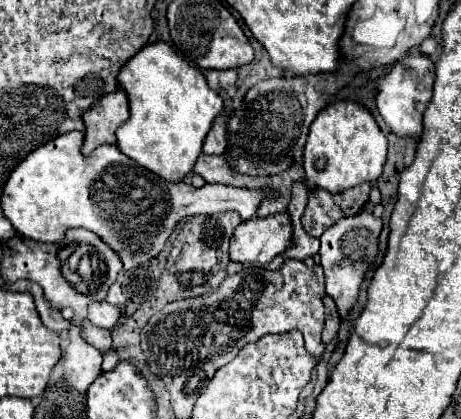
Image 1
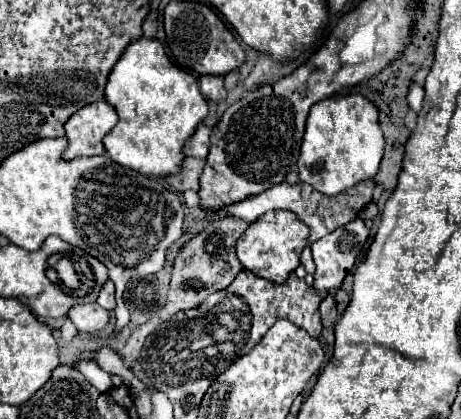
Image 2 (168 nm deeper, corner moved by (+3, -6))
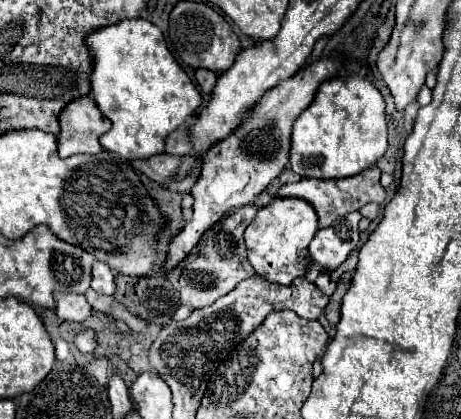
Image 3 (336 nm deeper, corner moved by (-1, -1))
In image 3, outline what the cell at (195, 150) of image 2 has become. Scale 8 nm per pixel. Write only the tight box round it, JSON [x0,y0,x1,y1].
[165,127,191,157]

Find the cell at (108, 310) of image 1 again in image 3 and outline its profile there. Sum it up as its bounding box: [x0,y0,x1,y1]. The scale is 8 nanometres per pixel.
[53,291,91,323]

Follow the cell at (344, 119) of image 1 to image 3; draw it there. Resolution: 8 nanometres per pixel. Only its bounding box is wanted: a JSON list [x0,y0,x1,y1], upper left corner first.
[289,75,385,179]

